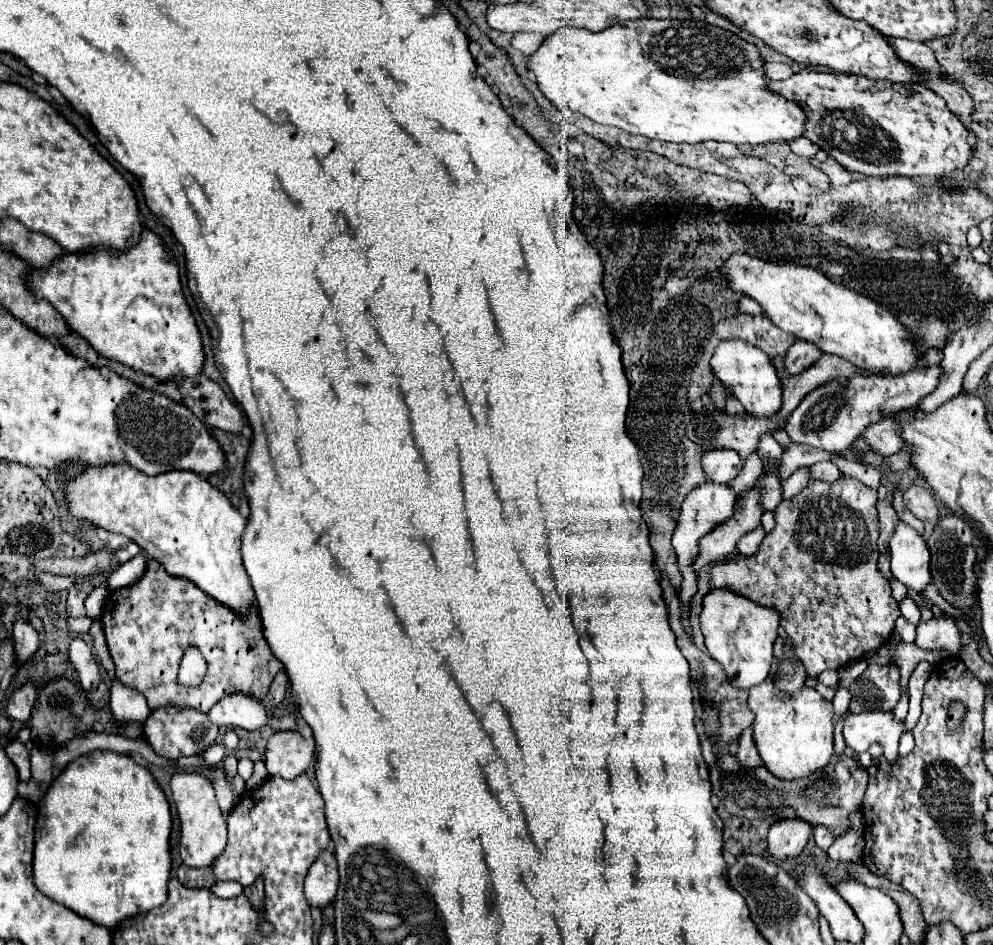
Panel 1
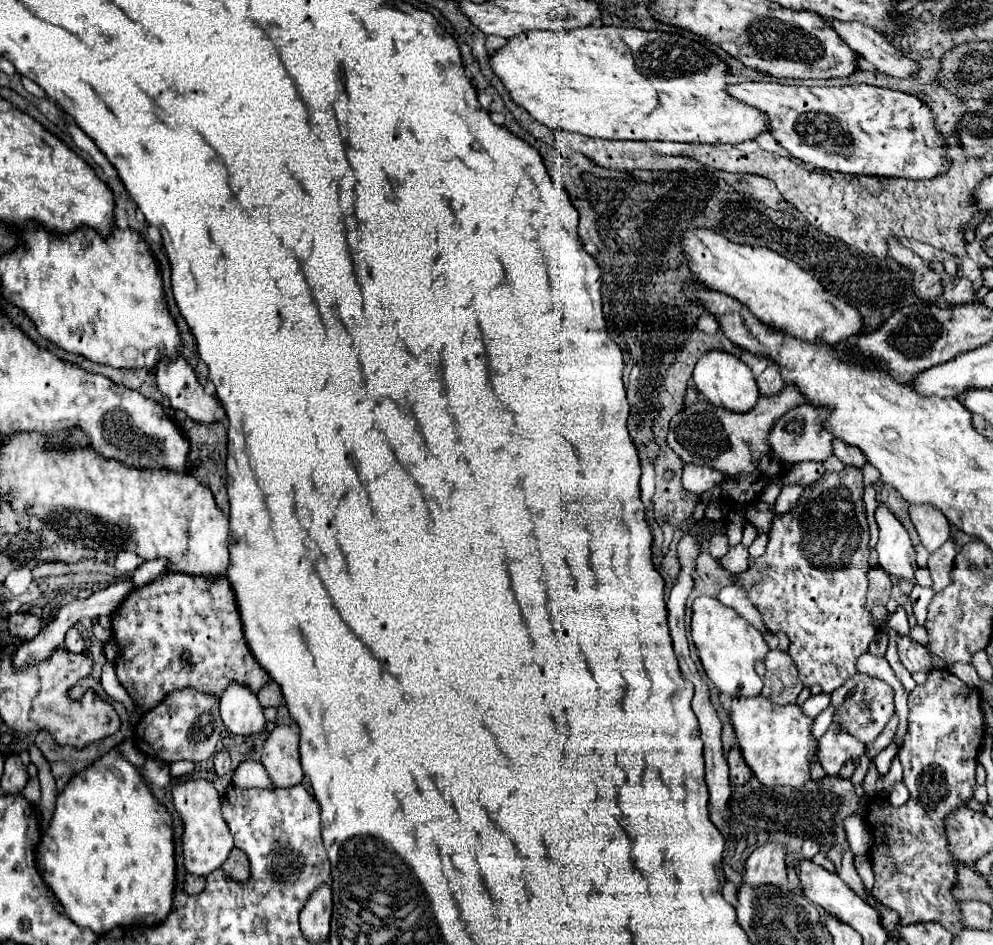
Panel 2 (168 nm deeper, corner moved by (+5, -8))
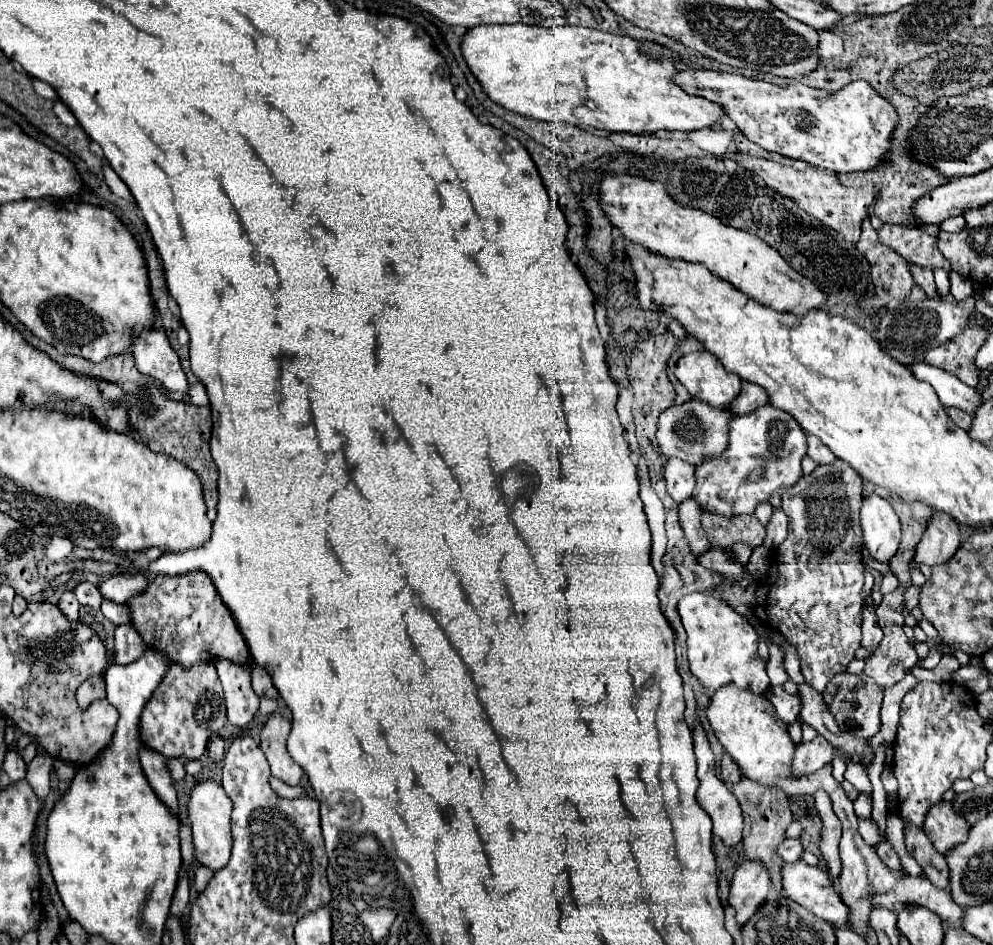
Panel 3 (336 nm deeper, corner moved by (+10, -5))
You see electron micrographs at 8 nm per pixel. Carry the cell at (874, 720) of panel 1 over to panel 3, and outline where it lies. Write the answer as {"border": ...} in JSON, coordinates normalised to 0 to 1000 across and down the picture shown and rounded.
{"border":[[[824,778],[822,782],[818,782],[814,786],[806,786],[802,790],[796,822],[804,824],[810,820],[816,820],[816,818],[828,814],[838,803],[840,803],[840,790],[830,780]]]}

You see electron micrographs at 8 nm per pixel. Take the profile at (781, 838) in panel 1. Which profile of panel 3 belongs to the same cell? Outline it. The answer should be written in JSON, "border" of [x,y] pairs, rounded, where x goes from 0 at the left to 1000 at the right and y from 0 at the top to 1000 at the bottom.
{"border":[[[751,911],[741,920],[733,956],[741,964],[743,981],[749,981],[751,975],[755,975],[755,970],[767,960],[775,941],[775,928],[765,911]]]}

